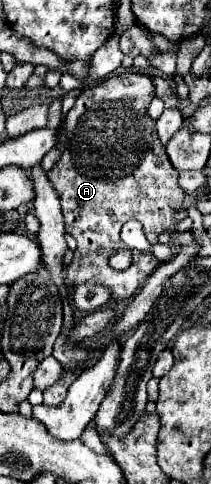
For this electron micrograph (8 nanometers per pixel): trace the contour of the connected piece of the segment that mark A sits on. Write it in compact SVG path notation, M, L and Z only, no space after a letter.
M130 71L82 89L62 121L66 133L62 155L46 173L60 197L66 233L78 243L72 263L66 267L66 279L72 287L82 281L100 283L110 289L114 301L132 299L160 265L150 251L132 249L132 265L128 269L116 271L110 267L110 255L126 249L120 239L122 225L138 219L144 225L146 239L158 243L162 233L172 231L180 223L176 213L186 199L178 185L178 171L172 167L160 139L156 143L156 127L146 113L152 97L152 79Z

